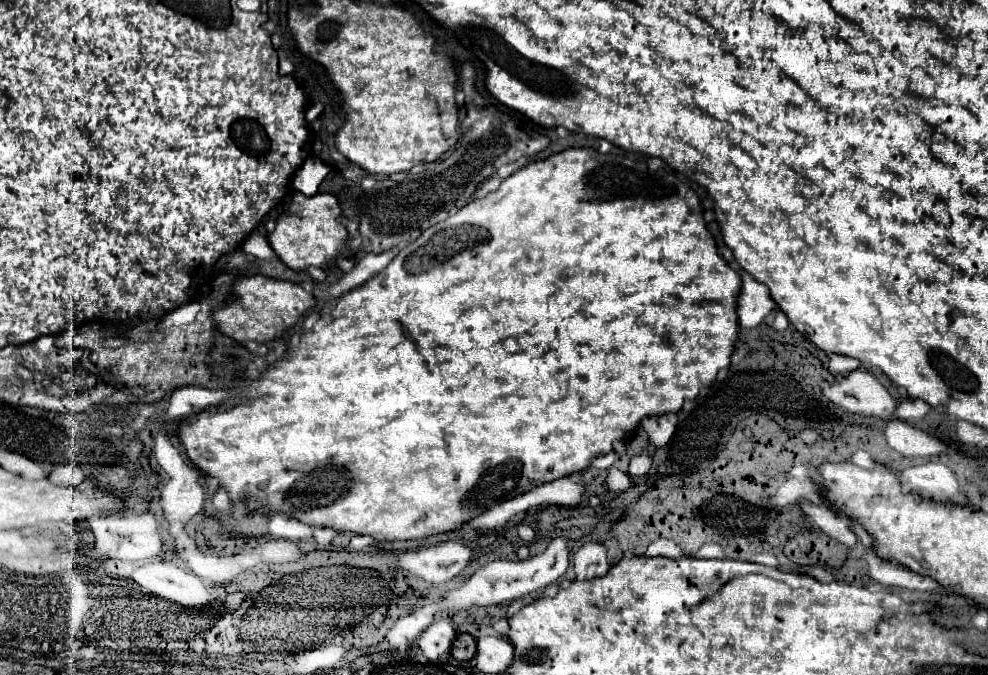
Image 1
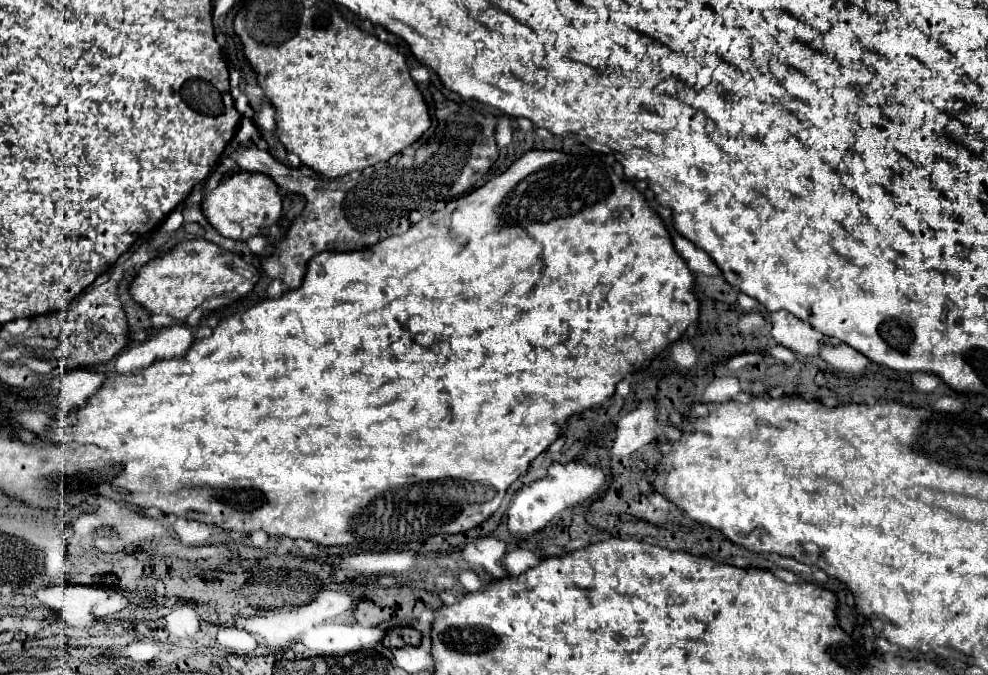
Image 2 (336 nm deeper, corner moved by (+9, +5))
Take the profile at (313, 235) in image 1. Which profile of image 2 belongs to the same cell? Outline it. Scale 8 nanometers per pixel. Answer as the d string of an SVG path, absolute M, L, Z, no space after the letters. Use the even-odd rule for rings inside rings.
M240 171L230 177L222 177L216 189L204 189L202 193L202 213L208 223L224 237L246 241L252 235L258 235L260 227L268 229L278 223L282 197L278 193L278 185L264 173L248 173Z

